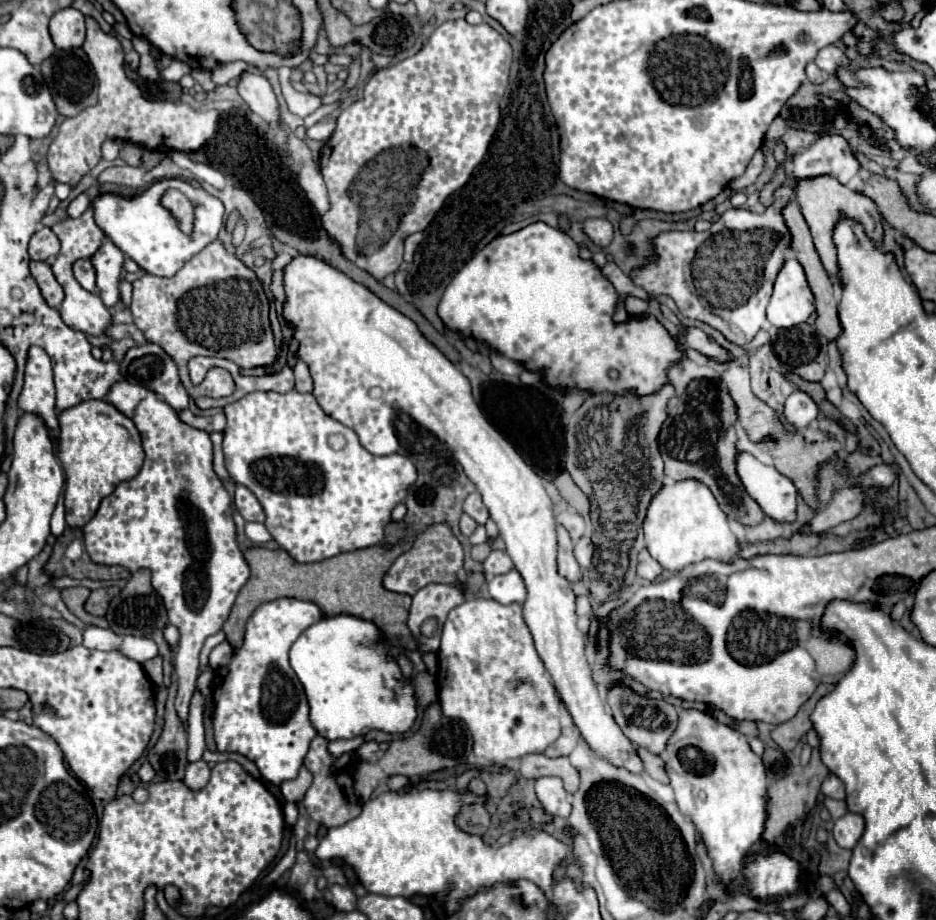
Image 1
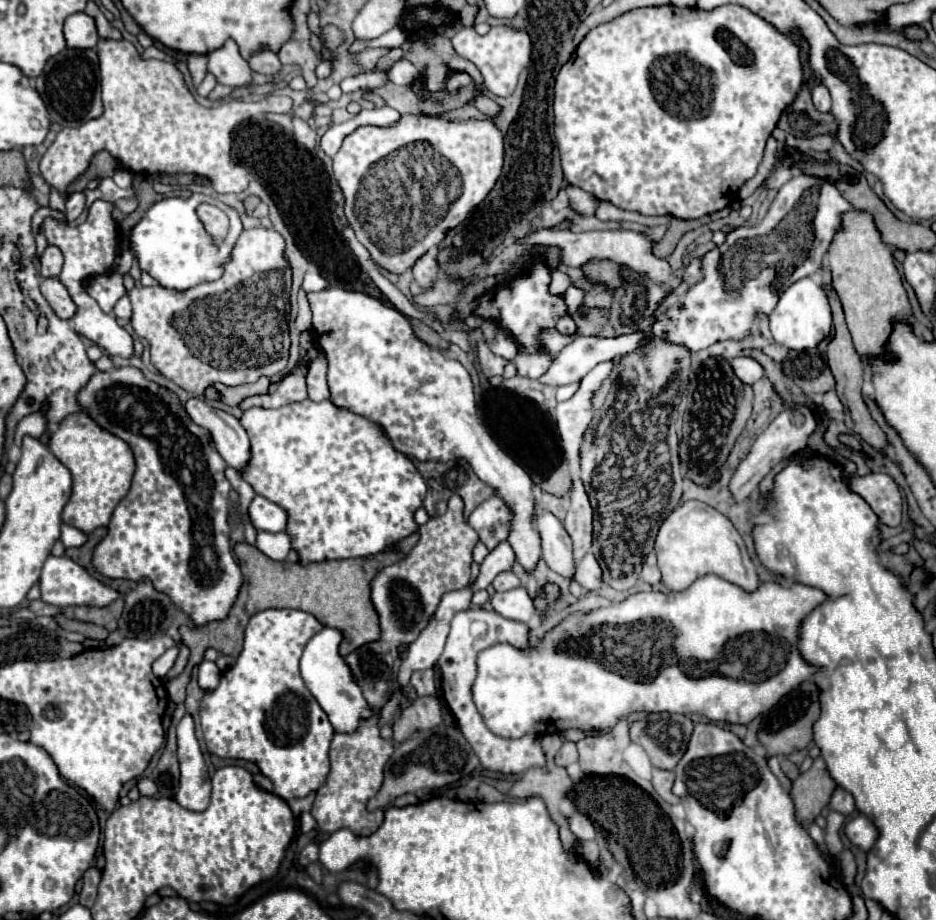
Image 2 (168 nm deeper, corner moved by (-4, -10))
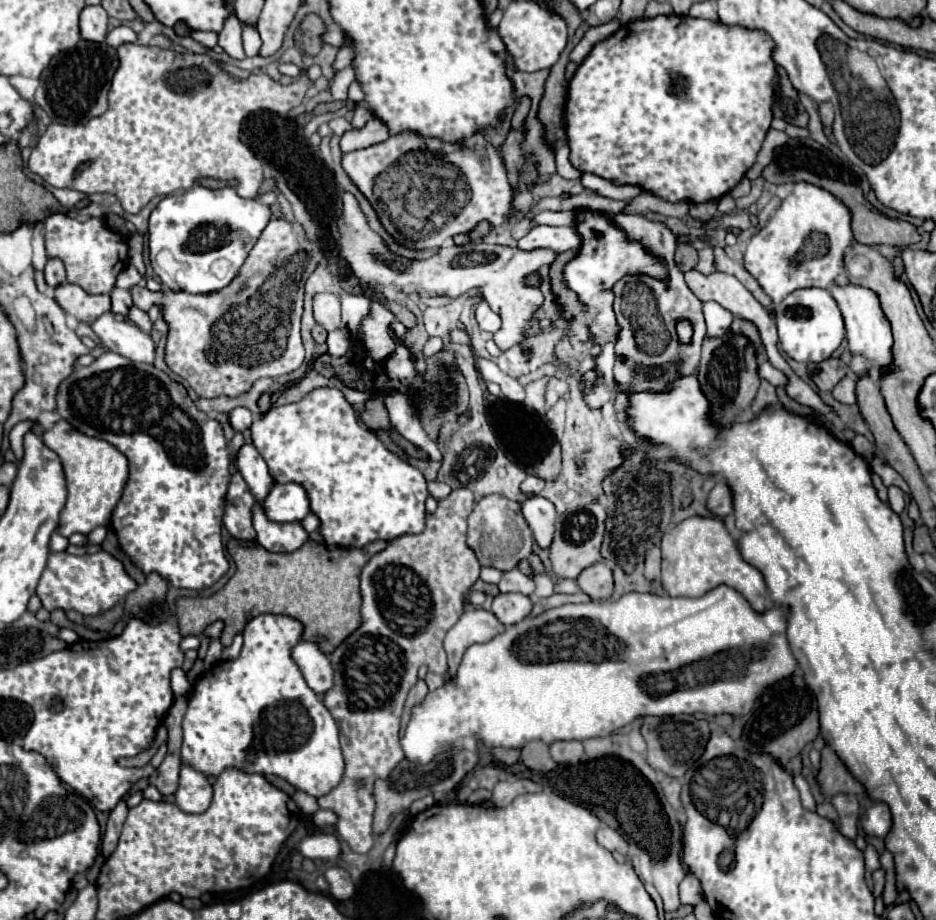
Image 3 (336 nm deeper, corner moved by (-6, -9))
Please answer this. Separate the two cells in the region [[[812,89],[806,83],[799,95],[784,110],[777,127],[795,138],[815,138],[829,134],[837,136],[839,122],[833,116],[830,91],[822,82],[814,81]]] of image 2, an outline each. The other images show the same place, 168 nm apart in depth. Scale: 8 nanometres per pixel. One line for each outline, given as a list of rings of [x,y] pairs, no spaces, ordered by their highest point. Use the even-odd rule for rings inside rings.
[[[814,81],[812,86],[812,102],[821,112],[830,112],[832,110],[832,101],[830,91],[822,82]]]
[[[804,83],[799,95],[784,110],[777,127],[795,138],[815,138],[824,134],[835,138],[839,122],[831,111],[821,112],[813,105],[812,89]]]

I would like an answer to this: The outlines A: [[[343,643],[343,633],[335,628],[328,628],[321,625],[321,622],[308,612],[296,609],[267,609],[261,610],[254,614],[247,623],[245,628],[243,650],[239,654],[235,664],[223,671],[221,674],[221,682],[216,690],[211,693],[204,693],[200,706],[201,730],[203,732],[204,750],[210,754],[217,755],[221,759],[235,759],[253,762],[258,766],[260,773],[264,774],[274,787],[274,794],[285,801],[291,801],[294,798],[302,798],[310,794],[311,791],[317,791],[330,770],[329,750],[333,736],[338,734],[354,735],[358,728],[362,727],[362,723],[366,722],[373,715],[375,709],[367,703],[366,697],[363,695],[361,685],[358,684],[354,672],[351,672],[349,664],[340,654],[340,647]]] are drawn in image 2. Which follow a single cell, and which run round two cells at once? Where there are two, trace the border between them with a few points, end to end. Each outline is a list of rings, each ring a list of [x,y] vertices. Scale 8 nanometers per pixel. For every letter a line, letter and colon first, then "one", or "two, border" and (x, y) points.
A: two, border (323, 626), (304, 646), (298, 662), (298, 668), (304, 685), (326, 715), (335, 733)

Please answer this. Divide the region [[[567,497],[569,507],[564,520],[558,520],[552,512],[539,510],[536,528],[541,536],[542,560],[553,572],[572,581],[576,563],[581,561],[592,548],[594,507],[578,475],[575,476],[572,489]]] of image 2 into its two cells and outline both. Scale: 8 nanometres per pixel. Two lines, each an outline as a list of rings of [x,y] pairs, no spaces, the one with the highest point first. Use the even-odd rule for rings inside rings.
[[[578,475],[567,497],[569,507],[562,523],[571,536],[574,560],[578,562],[592,548],[594,507]]]
[[[539,510],[536,521],[541,536],[542,560],[549,569],[572,581],[576,571],[571,536],[552,512]]]

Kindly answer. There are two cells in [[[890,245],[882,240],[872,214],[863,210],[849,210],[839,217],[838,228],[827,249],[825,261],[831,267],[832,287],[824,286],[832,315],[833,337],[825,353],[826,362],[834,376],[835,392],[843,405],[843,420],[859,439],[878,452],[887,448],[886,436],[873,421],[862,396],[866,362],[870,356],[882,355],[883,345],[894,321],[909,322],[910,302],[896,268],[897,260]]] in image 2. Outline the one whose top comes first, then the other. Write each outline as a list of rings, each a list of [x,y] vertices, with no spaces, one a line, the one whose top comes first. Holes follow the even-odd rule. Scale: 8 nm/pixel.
[[[852,209],[840,215],[838,228],[825,255],[848,332],[855,349],[865,361],[870,356],[882,355],[894,321],[909,322],[910,302],[901,282],[902,276],[896,268],[897,260],[893,260],[891,252],[895,253],[890,245],[883,242],[873,215]]]
[[[824,286],[825,294],[828,298],[832,315],[832,329],[834,330],[833,337],[829,340],[827,350],[825,353],[826,362],[834,376],[835,380],[835,392],[838,394],[839,401],[843,405],[844,413],[843,420],[845,425],[850,428],[859,439],[864,440],[872,448],[878,452],[883,452],[881,448],[883,446],[887,448],[886,436],[873,421],[873,417],[869,415],[868,407],[866,407],[866,399],[862,396],[861,388],[863,387],[864,373],[867,372],[866,362],[855,349],[852,342],[851,333],[848,332],[848,328],[845,323],[844,312],[842,309],[841,301],[831,286]]]

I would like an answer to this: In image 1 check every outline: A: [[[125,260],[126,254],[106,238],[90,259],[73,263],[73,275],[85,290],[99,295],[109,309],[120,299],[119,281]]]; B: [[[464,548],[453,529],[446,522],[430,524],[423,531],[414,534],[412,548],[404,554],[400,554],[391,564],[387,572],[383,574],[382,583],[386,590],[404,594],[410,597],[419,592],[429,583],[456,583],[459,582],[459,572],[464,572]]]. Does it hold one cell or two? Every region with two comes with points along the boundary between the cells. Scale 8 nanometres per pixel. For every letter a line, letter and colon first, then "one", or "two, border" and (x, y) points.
A: two, border (90, 258), (90, 262), (95, 270), (98, 294)
B: one

